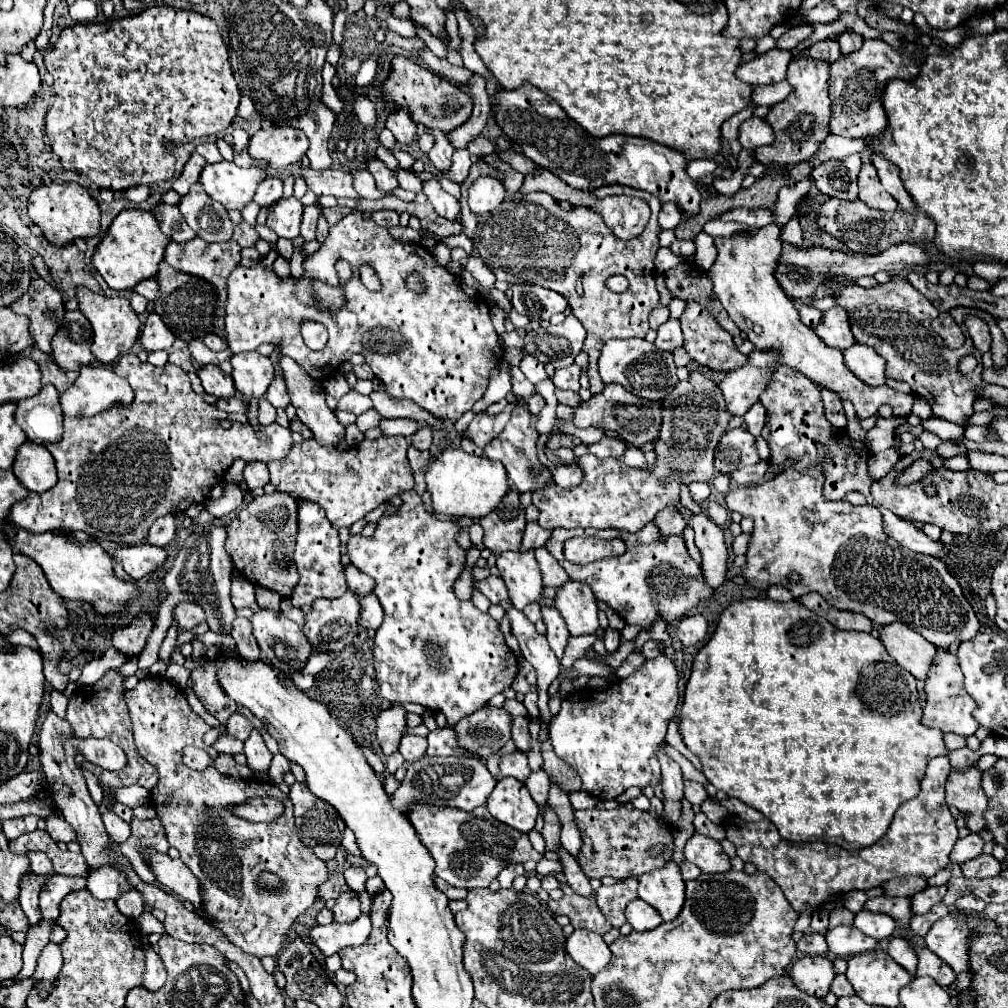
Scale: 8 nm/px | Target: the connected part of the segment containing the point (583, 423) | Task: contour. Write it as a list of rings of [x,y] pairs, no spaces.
[[[605,385],[601,393],[593,395],[589,401],[581,401],[573,409],[573,425],[575,427],[603,427],[617,431],[625,441],[629,441],[635,447],[641,447],[649,441],[653,441],[659,435],[659,423],[661,423],[661,403],[659,401],[645,401],[637,395],[625,391],[623,387]]]

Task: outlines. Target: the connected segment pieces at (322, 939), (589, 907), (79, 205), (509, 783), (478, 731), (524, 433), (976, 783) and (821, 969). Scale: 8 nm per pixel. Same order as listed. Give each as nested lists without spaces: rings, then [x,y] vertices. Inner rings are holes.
[[[363,913],[353,923],[331,923],[315,925],[307,935],[323,951],[323,955],[335,955],[345,947],[355,947],[369,939],[371,915]]]
[[[561,885],[561,889],[565,893],[561,901],[553,901],[553,899],[547,901],[549,909],[555,915],[567,915],[575,929],[589,929],[599,935],[603,935],[611,929],[611,925],[607,923],[607,919],[601,913],[601,909],[597,907],[595,899],[581,897],[567,885]]]
[[[49,183],[39,185],[29,195],[29,217],[35,225],[43,229],[43,235],[49,243],[61,247],[71,243],[77,237],[91,237],[99,233],[99,219],[101,211],[97,201],[91,197],[87,187],[81,187],[79,183]]]
[[[503,777],[495,785],[493,793],[487,799],[487,809],[497,821],[521,833],[529,833],[539,815],[539,807],[531,799],[527,787],[509,777]]]
[[[485,705],[455,725],[461,747],[475,755],[497,755],[511,739],[511,717],[501,707]]]
[[[517,403],[515,409],[513,409],[513,413],[511,413],[509,423],[505,425],[505,429],[503,429],[493,441],[489,441],[489,443],[485,445],[485,449],[483,449],[485,455],[487,455],[489,459],[493,459],[493,461],[501,461],[501,463],[505,465],[511,483],[513,483],[515,489],[521,491],[521,493],[525,493],[525,491],[535,491],[535,489],[541,489],[541,487],[549,485],[549,477],[551,477],[549,469],[545,471],[545,477],[533,477],[533,475],[531,475],[531,469],[543,469],[545,465],[539,461],[537,447],[535,447],[539,433],[537,433],[535,429],[531,429],[531,425],[529,425],[529,417],[531,417],[529,409]]]
[[[973,763],[967,769],[953,769],[947,779],[947,805],[957,807],[959,811],[969,811],[967,829],[977,833],[987,827],[983,819],[983,771]]]
[[[823,955],[813,957],[801,957],[789,971],[795,985],[815,997],[825,997],[829,993],[829,987],[835,979],[833,961]]]

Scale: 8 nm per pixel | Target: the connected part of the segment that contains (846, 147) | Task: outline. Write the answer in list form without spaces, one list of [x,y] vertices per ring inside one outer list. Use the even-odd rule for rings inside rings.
[[[829,135],[825,139],[825,143],[821,143],[819,151],[811,157],[811,161],[813,161],[813,165],[819,165],[827,159],[845,159],[847,155],[863,153],[867,149],[869,149],[869,145],[863,139],[845,139],[845,137]]]

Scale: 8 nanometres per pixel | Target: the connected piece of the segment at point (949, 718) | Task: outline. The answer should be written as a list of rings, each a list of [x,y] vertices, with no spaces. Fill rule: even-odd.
[[[945,651],[937,653],[927,673],[925,693],[927,693],[927,705],[923,709],[923,723],[927,727],[941,729],[943,733],[953,731],[963,737],[973,735],[977,731],[977,719],[973,719],[973,711],[977,709],[977,703],[973,703],[973,697],[965,691],[963,673],[959,669],[959,661],[955,655],[949,655]]]

